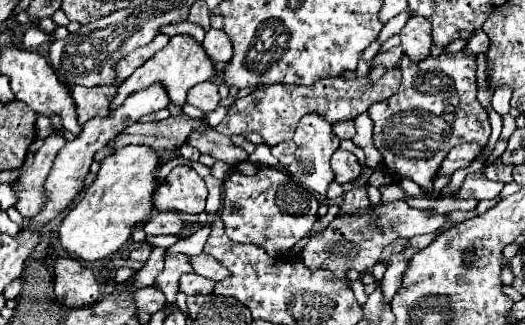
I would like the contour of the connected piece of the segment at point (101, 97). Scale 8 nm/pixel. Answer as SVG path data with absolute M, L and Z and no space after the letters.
M74 86L72 98L78 106L78 124L86 124L94 116L106 116L110 112L110 102L116 96L116 86Z

